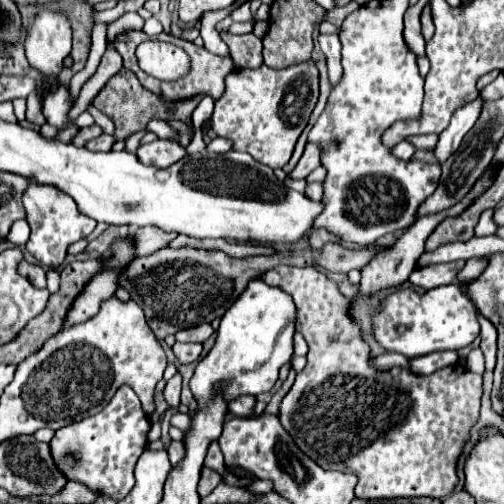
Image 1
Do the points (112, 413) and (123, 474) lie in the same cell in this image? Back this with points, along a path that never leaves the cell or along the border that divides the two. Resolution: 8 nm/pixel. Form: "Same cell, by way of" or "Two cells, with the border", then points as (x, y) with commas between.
Same cell, by way of (111, 472)

